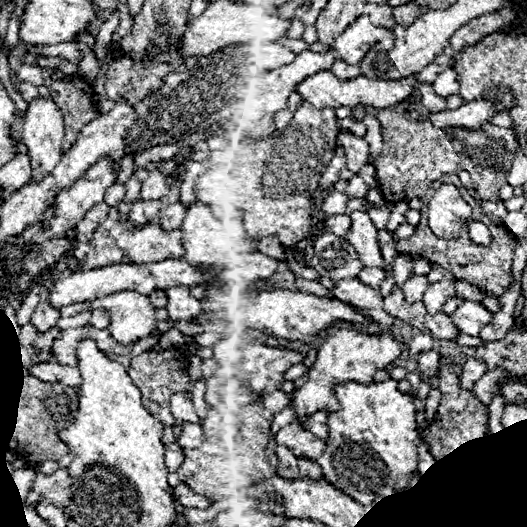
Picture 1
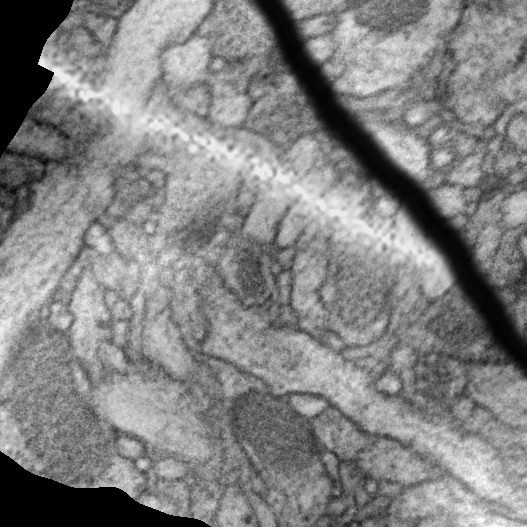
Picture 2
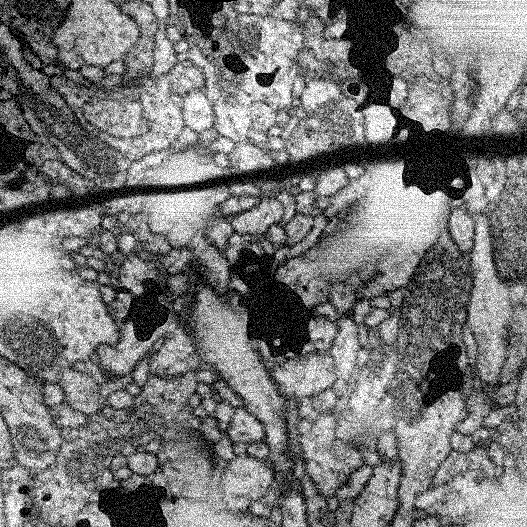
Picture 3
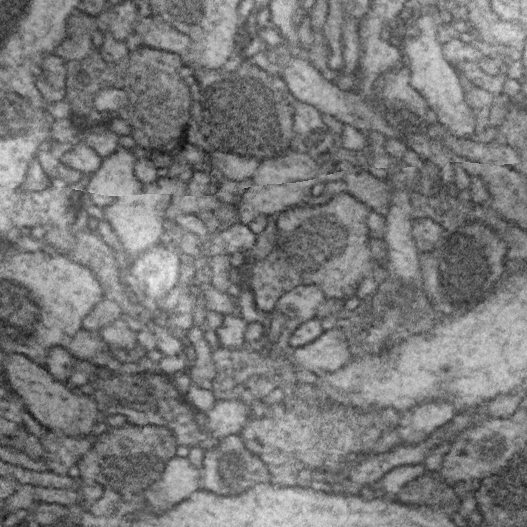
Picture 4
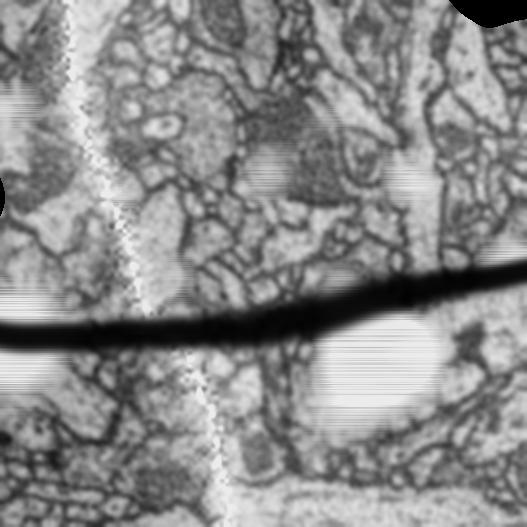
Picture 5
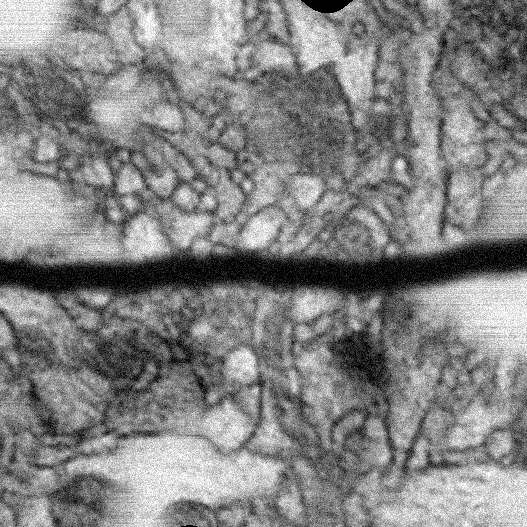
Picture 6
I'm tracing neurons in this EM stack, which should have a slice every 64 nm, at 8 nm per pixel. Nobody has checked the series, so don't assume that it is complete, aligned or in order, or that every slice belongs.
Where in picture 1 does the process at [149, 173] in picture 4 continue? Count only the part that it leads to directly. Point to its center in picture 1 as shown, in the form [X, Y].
[414, 286]

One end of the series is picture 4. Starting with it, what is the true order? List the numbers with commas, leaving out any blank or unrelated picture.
4, 5, 2, 6, 3, 1

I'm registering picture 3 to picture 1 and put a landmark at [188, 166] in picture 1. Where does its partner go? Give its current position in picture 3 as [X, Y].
[369, 365]

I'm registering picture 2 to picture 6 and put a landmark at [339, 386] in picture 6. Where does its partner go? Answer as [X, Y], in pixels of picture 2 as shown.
[189, 197]

